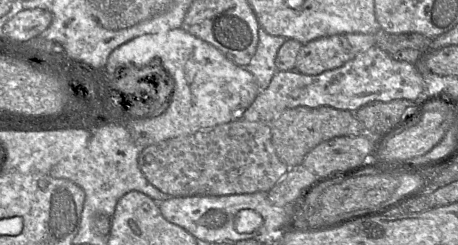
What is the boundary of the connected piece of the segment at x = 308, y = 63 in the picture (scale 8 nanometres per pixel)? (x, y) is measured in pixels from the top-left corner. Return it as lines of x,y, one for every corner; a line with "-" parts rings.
343,33
321,37
302,45
295,70
304,75
318,75
341,67
374,45
374,34

